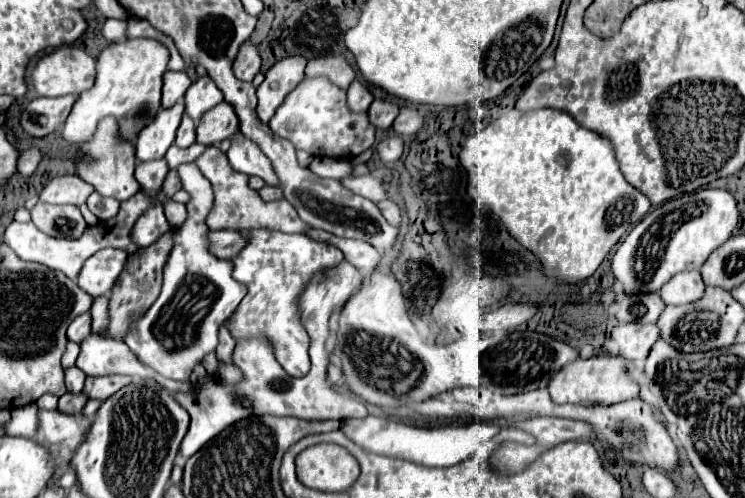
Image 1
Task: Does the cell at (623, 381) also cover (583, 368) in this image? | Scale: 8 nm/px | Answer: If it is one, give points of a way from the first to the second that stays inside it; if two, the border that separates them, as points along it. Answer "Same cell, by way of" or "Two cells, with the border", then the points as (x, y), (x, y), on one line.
Same cell, by way of (593, 383)

